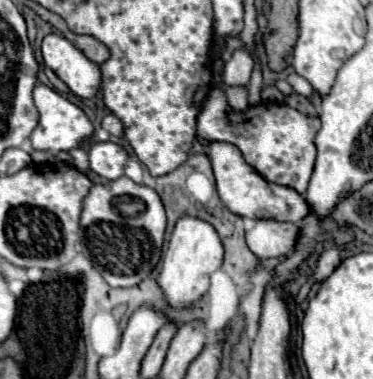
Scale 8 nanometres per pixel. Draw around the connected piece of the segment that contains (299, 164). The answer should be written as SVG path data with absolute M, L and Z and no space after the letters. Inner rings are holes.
M212 89L206 97L206 107L198 115L198 137L204 141L222 141L240 149L244 161L254 167L266 181L278 183L306 193L310 175L314 171L316 147L314 137L320 129L318 117L308 117L288 105L262 101L260 105L250 105L246 111L236 111L228 105L222 89Z

